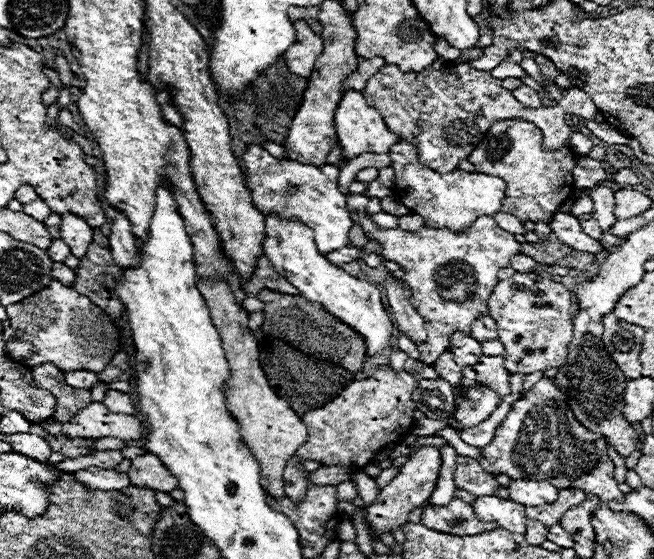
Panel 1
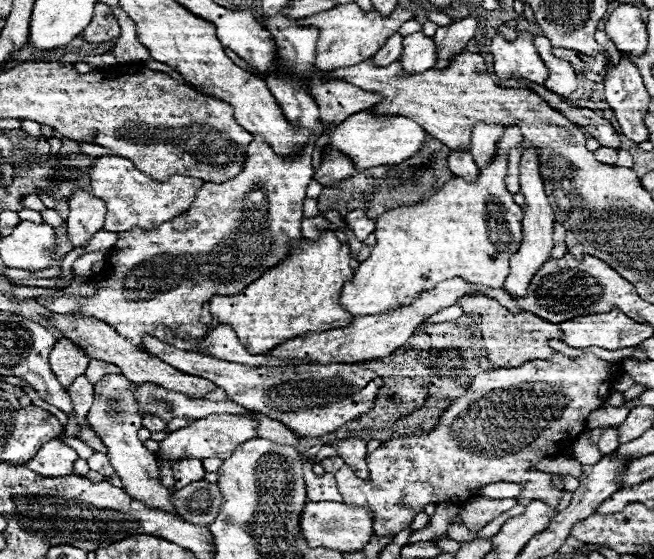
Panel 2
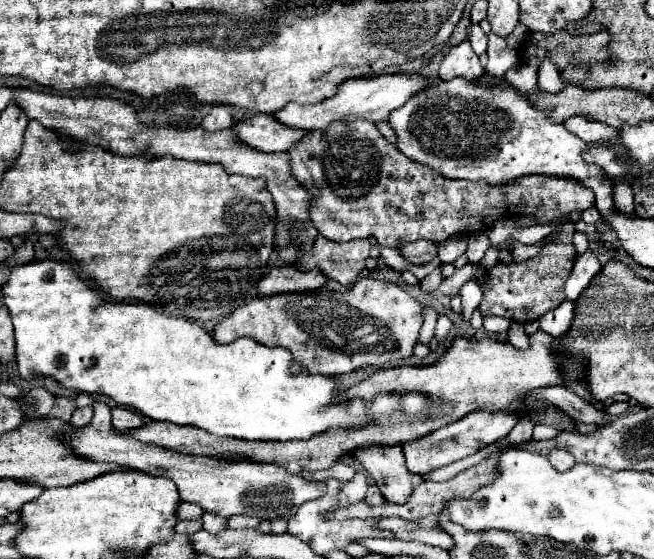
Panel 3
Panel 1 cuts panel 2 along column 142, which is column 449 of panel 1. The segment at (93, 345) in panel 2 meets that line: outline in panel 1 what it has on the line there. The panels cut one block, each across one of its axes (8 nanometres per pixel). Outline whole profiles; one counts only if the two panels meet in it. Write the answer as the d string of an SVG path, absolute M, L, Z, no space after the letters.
M444 352L438 360L436 360L436 364L434 364L434 370L438 372L438 376L440 378L444 378L444 380L448 380L454 388L458 388L460 386L460 382L462 382L462 378L464 378L464 374L462 374L462 368L454 362L454 356L452 356L452 352Z

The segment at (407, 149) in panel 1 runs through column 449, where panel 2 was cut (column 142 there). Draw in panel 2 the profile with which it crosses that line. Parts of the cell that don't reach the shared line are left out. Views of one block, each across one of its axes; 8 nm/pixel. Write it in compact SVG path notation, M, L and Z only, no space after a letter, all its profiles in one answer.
M98 156L90 166L90 184L92 184L94 196L102 196L102 200L106 200L106 206L108 206L102 230L122 232L130 228L150 230L150 228L156 228L160 222L186 212L204 182L198 178L180 176L180 174L168 176L164 182L160 182L136 170L134 164L126 158Z

